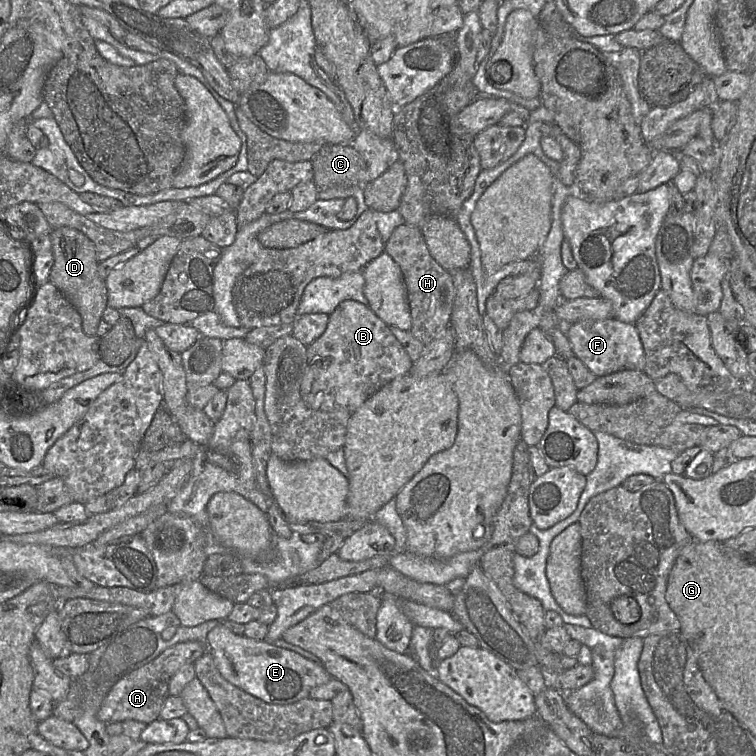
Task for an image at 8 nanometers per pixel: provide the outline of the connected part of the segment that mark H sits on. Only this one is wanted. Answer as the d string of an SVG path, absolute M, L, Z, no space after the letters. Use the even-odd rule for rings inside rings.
M401 224L391 233L384 251L399 265L403 274L412 321L410 333L428 345L450 326L456 295L453 277L430 254L420 228Z

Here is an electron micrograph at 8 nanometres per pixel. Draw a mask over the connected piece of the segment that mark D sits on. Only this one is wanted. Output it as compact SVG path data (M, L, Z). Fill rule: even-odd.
M58 227L50 231L54 264L49 281L75 307L82 318L82 328L86 335L96 336L102 314L107 306L108 292L105 279L98 273L99 262L93 242L81 231L70 227Z

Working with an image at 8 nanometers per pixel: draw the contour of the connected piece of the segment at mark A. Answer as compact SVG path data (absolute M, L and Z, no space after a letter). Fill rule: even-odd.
M186 641L164 650L158 657L119 680L105 697L97 718L104 723L123 722L128 719L149 724L159 718L167 698L170 678L184 665L193 664L207 649L206 643Z

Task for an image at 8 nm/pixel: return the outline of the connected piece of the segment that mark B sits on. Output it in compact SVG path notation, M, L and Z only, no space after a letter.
M354 300L341 302L329 316L325 332L307 347L307 367L301 396L307 407L320 411L346 409L351 413L387 383L410 372L413 362L397 338L368 305Z

